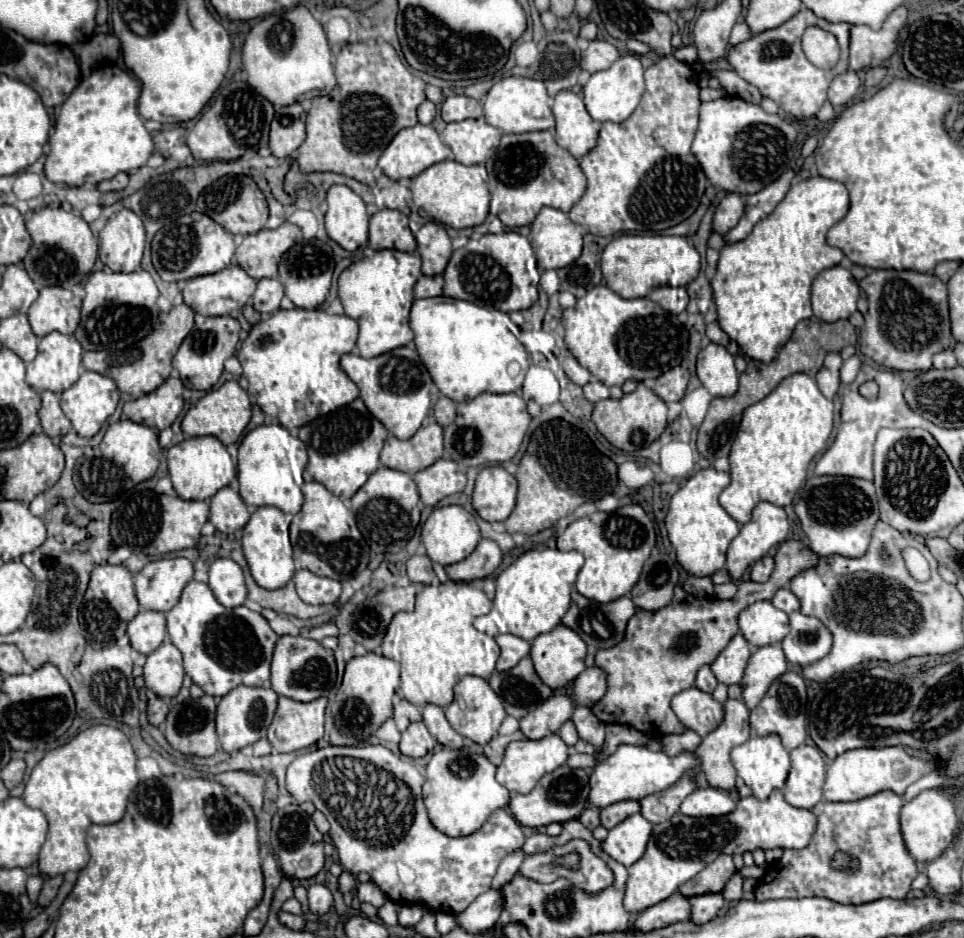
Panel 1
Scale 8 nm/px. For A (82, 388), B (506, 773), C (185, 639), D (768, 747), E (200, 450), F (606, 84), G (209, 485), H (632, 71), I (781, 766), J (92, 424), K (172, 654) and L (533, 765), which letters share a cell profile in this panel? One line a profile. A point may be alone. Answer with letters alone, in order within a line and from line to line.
A J
B L
C
D I
E G
F H
K

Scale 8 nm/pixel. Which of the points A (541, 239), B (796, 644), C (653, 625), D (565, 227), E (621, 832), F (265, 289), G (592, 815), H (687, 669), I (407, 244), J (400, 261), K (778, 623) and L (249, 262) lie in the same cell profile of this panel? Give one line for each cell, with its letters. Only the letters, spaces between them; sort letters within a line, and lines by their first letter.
A D
B
C H
E
F
G
I
J
K
L

